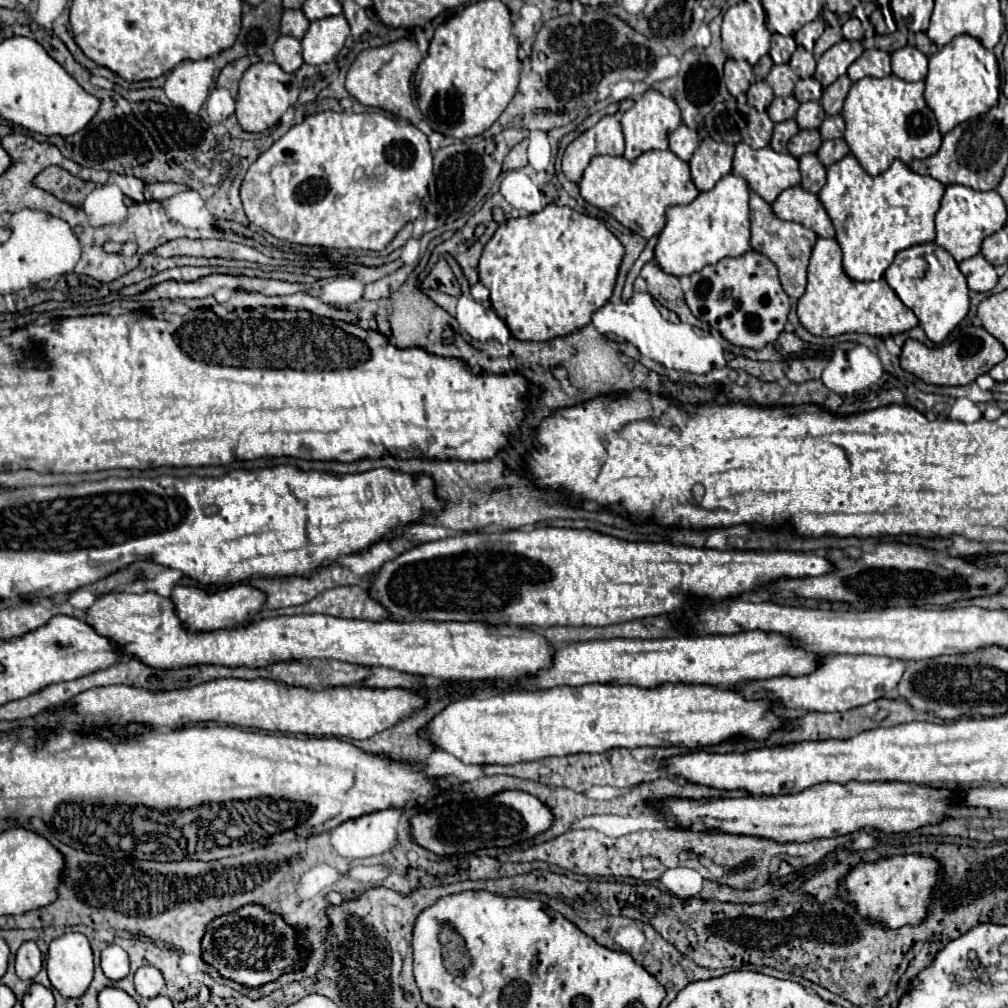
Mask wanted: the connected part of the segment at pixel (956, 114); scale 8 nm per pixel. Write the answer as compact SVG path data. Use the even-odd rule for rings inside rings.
M961 34L929 58L929 74L925 78L925 100L935 112L941 134L947 134L957 124L985 114L998 103L1001 78L998 60L977 38Z

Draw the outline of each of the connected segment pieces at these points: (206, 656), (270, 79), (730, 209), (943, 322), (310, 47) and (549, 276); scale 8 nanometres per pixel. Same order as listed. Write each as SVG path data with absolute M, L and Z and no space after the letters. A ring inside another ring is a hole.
M155 592L145 594L101 594L85 614L85 622L105 634L121 654L127 658L141 658L147 666L159 670L173 670L173 666L197 666L197 662L213 662L215 666L269 666L269 662L285 662L285 658L321 658L341 660L361 666L385 666L399 672L435 676L441 680L509 680L549 666L551 652L543 636L519 628L519 626L485 626L483 622L395 622L395 620L349 620L327 614L299 614L299 616L275 616L263 618L253 624L241 624L231 630L191 632L177 618L171 598L163 598Z
M257 62L249 66L239 82L239 96L235 102L237 104L235 116L239 120L239 126L245 132L263 132L275 126L281 120L281 116L287 112L287 108L291 108L297 102L297 96L299 96L299 82L295 74L287 74L275 62L271 64Z
M727 174L715 188L701 192L691 204L669 206L667 224L655 246L655 260L661 270L673 276L691 276L727 256L741 256L749 250L749 188L741 176Z
M935 242L901 250L887 268L885 280L901 302L913 310L913 314L919 318L919 326L935 344L941 344L969 312L969 288L965 276L961 274L953 256Z
M343 14L311 22L303 42L303 60L307 64L331 62L349 36L349 22Z
M547 204L541 212L537 214L531 214L527 218L511 218L507 220L505 224L501 224L493 238L485 244L485 250L481 254L481 262L479 262L479 280L489 288L491 292L491 304L495 308L495 312L505 320L505 324L509 326L509 332L513 338L517 340L529 340L529 342L543 342L543 340L553 340L553 338L559 338L559 336L567 336L583 326L587 326L591 322L591 314L595 310L599 310L609 298L611 298L611 292L613 292L613 286L615 286L615 278L617 278L617 270L619 270L619 264L623 260L623 244L607 230L607 226L597 220L597 218L591 218L587 214L581 214L581 212L575 212L573 208L569 206L557 206L557 204Z

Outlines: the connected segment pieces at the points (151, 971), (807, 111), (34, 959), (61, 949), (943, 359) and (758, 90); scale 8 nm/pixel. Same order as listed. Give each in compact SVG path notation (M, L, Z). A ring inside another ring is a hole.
M143 966L135 972L135 990L137 994L143 998L143 1000L149 1000L149 998L157 998L163 994L165 990L165 982L163 982L163 976L157 968L153 966Z
M805 102L799 106L795 120L801 130L813 130L821 126L821 122L825 120L825 112L819 102Z
M25 942L19 948L19 952L15 956L15 968L17 968L17 976L21 980L33 980L41 972L43 962L41 962L41 952L35 942Z
M79 932L55 938L49 946L47 974L53 988L65 998L81 998L93 980L93 952Z
M963 326L943 346L927 348L917 340L907 340L901 352L901 368L915 374L927 384L963 386L973 382L977 376L987 374L995 364L1003 362L1005 358L1007 358L1007 350L983 326Z
M755 82L746 95L748 104L759 112L766 111L774 99L773 91L766 82Z

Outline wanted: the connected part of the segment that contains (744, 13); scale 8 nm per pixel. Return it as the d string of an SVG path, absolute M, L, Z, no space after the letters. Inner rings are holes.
M739 2L735 6L731 6L725 14L723 14L723 26L721 26L721 36L723 36L723 50L727 52L729 58L735 60L747 60L751 66L759 62L761 56L765 56L769 52L769 40L771 40L771 32L765 26L765 12L759 3L757 9L753 9L749 2Z

